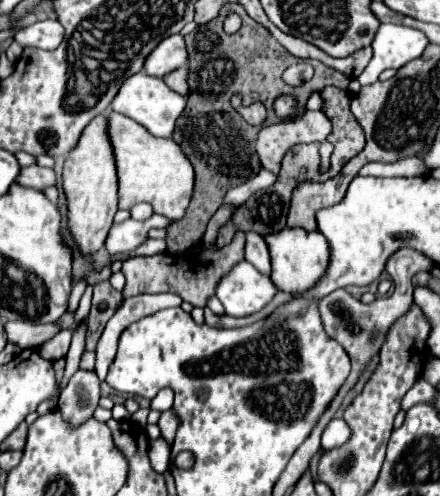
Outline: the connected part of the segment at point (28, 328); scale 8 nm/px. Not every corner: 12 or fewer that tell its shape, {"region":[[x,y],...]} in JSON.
{"region":[[6,322],[8,342],[38,348],[60,332],[58,322]]}

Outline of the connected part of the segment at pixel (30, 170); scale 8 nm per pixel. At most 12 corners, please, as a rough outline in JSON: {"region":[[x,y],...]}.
{"region":[[22,168],[18,184],[34,190],[56,186],[50,168]]}

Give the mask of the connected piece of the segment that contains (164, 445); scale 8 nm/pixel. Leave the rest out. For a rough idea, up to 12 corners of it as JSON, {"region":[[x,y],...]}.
{"region":[[162,438],[150,441],[149,459],[156,472],[166,472],[170,445]]}

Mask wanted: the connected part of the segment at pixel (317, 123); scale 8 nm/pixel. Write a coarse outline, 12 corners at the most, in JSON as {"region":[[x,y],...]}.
{"region":[[306,110],[292,120],[264,126],[256,150],[262,166],[280,172],[282,152],[321,143],[320,172],[330,166],[326,140],[332,122]]}

